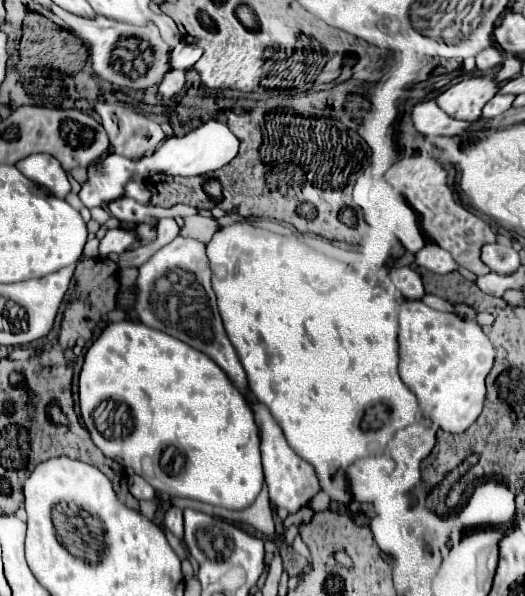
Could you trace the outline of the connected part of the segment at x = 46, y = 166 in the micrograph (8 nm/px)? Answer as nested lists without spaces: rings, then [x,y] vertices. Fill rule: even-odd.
[[[46,154],[28,156],[26,160],[20,160],[16,166],[26,178],[44,186],[56,198],[64,198],[70,192],[70,182],[66,178],[66,172],[58,164],[58,160],[54,160],[54,156]]]

